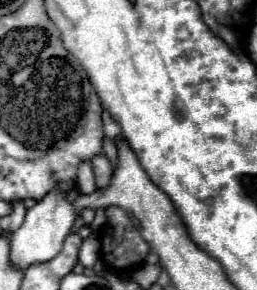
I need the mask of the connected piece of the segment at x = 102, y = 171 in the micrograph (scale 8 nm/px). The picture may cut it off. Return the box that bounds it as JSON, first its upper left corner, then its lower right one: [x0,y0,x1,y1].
[92,154,112,188]

